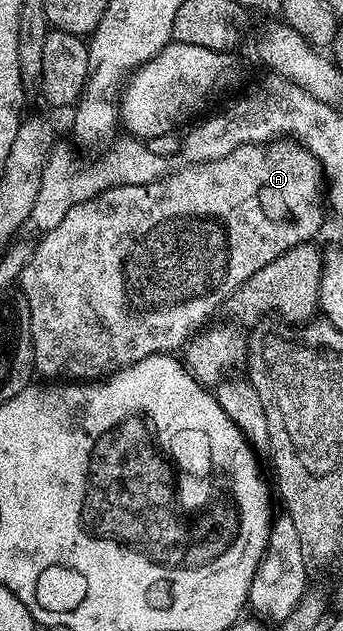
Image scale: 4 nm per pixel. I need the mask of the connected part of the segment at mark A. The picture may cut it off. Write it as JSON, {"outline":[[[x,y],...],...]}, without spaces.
{"outline":[[[284,137],[276,139],[266,145],[258,143],[250,143],[249,145],[241,145],[237,149],[233,149],[233,153],[229,153],[224,159],[213,159],[205,161],[204,163],[189,163],[180,166],[180,171],[168,173],[162,179],[146,183],[145,185],[121,185],[120,187],[109,187],[100,192],[99,195],[93,196],[89,201],[81,201],[81,205],[73,205],[73,209],[69,209],[69,213],[65,213],[65,217],[61,217],[61,225],[57,225],[57,229],[49,229],[42,232],[43,239],[38,244],[34,244],[29,261],[25,265],[19,278],[17,280],[18,290],[21,292],[24,299],[27,301],[27,308],[29,309],[29,325],[31,326],[31,344],[33,345],[33,353],[35,354],[35,371],[38,372],[44,380],[47,381],[98,381],[112,375],[114,371],[125,369],[129,365],[133,365],[137,361],[141,361],[150,355],[166,355],[168,353],[175,353],[192,338],[193,332],[217,307],[222,308],[230,299],[231,295],[237,290],[245,281],[249,281],[249,277],[253,277],[253,273],[257,273],[257,269],[265,269],[265,265],[269,265],[269,261],[273,261],[277,257],[281,257],[289,249],[293,249],[293,245],[301,245],[302,243],[312,242],[316,237],[315,234],[319,231],[319,226],[323,223],[323,207],[321,202],[321,164],[316,161],[310,153],[305,150],[299,143],[292,141],[290,138]]]}

